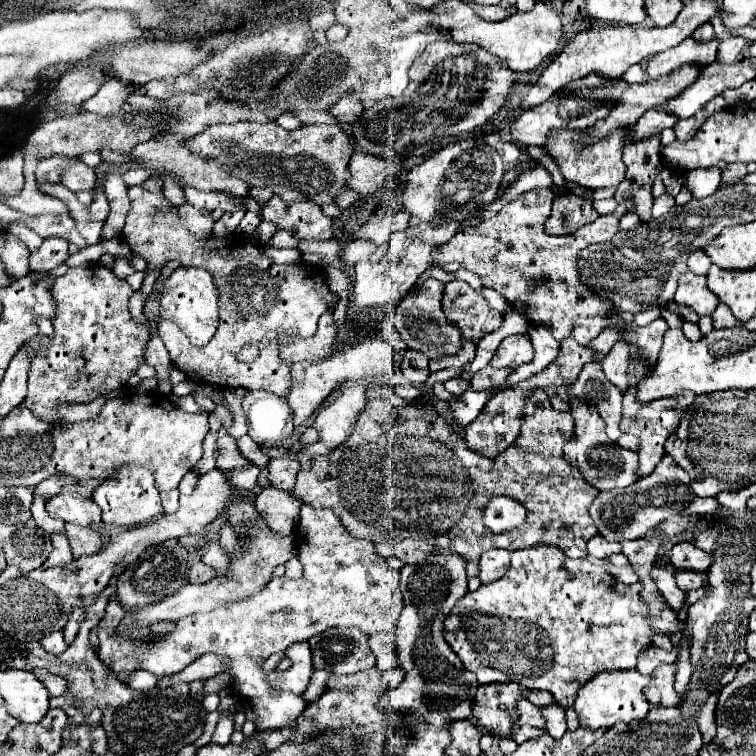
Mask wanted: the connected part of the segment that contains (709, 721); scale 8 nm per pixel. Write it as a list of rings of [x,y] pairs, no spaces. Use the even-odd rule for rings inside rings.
[[[708,697],[706,703],[700,707],[698,715],[696,715],[696,723],[698,729],[702,733],[702,743],[706,745],[712,737],[716,737],[716,719],[714,719],[714,711],[716,711],[716,703],[718,697]]]

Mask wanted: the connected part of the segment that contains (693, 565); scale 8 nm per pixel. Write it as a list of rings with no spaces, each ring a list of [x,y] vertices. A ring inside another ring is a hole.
[[[688,541],[676,543],[670,549],[670,565],[674,565],[678,571],[696,571],[706,573],[712,563],[712,555],[704,553],[696,547],[692,547]]]

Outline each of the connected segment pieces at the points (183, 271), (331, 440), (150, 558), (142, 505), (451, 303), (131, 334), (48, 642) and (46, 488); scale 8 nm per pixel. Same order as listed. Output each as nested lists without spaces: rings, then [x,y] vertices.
[[[178,267],[168,279],[154,283],[154,293],[158,293],[158,321],[174,321],[194,345],[206,345],[214,337],[218,329],[218,291],[208,271]]]
[[[346,383],[314,419],[314,429],[328,449],[342,445],[354,431],[354,425],[364,411],[366,389],[362,383]]]
[[[178,539],[164,541],[160,545],[152,545],[152,549],[146,549],[136,565],[128,565],[124,573],[118,577],[118,601],[124,607],[144,607],[156,601],[162,601],[164,597],[176,593],[186,583],[188,575],[188,551]]]
[[[126,465],[124,469],[120,469],[114,475],[114,479],[104,481],[102,485],[98,485],[94,489],[92,501],[102,509],[102,521],[104,523],[114,523],[120,527],[144,525],[162,513],[160,495],[158,495],[158,489],[154,487],[154,477],[142,465]]]
[[[452,281],[444,291],[444,313],[450,321],[458,323],[462,331],[462,345],[466,341],[478,343],[486,333],[500,327],[502,313],[492,309],[482,297],[472,293],[464,281]]]
[[[102,265],[72,267],[66,275],[56,277],[52,287],[52,295],[58,305],[58,313],[54,317],[54,335],[44,341],[42,353],[36,353],[36,357],[32,357],[28,393],[22,401],[22,405],[26,405],[34,413],[34,417],[40,417],[52,425],[60,423],[60,405],[90,403],[118,387],[124,387],[128,377],[138,371],[138,367],[144,363],[146,345],[158,323],[138,323],[132,319],[128,311],[128,299],[132,297],[132,291],[134,289],[124,279],[118,279],[110,269]]]
[[[62,631],[48,635],[46,639],[42,639],[42,641],[40,641],[40,645],[42,645],[48,653],[52,653],[52,655],[60,655],[60,653],[64,653],[64,651],[66,651],[66,647],[68,647],[68,645],[64,643]]]
[[[48,477],[46,481],[34,487],[34,493],[40,493],[42,497],[54,497],[58,493],[58,477]]]

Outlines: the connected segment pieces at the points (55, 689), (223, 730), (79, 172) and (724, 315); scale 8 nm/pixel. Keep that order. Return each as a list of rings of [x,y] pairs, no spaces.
[[[32,669],[32,673],[44,683],[44,687],[48,689],[48,693],[50,695],[62,695],[64,691],[66,691],[66,679],[62,679],[62,677],[56,677],[56,675],[52,675],[52,673],[48,673],[46,669]]]
[[[222,715],[222,717],[218,719],[216,731],[214,731],[214,735],[212,735],[212,741],[218,743],[218,745],[228,745],[228,743],[230,743],[232,729],[234,729],[234,715]]]
[[[74,159],[74,163],[62,173],[62,185],[74,193],[80,191],[92,193],[98,187],[98,179],[92,167],[84,165],[80,159]]]
[[[723,303],[717,306],[711,317],[717,329],[742,325],[735,317],[729,317],[729,307]]]

